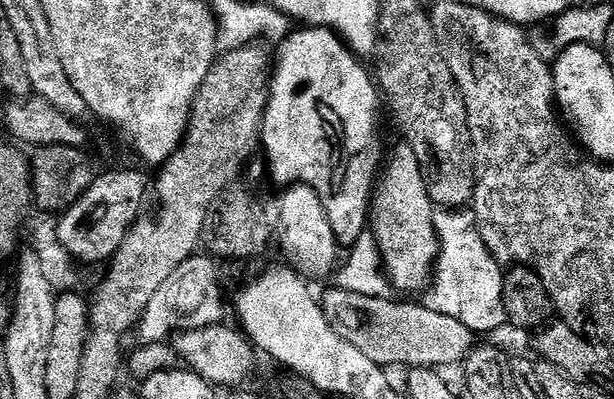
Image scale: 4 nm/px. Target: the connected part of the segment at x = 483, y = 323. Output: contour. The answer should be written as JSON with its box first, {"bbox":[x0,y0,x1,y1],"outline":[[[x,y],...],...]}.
{"bbox":[423,208,505,335],"outline":[[[438,208],[432,212],[432,223],[439,244],[429,290],[424,292],[423,307],[452,317],[476,335],[491,333],[505,327],[504,270],[478,235],[461,241],[460,210]]]}

